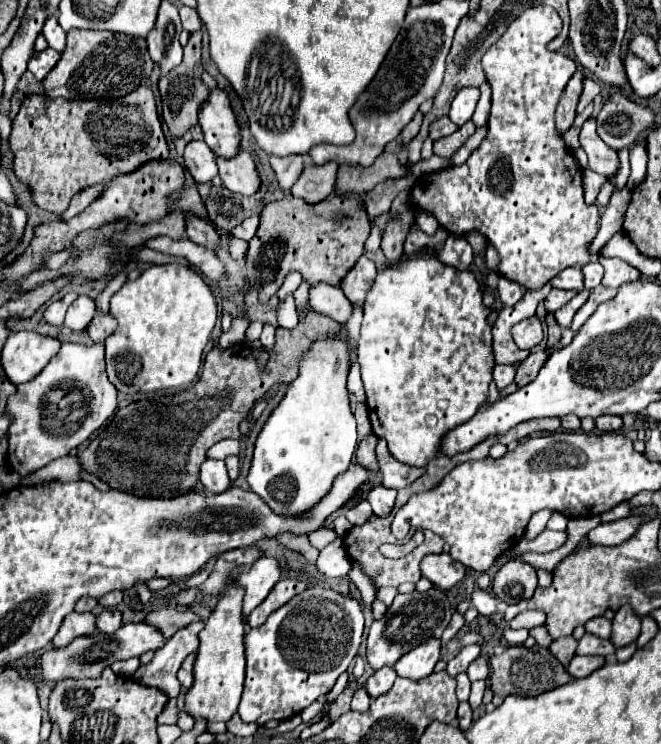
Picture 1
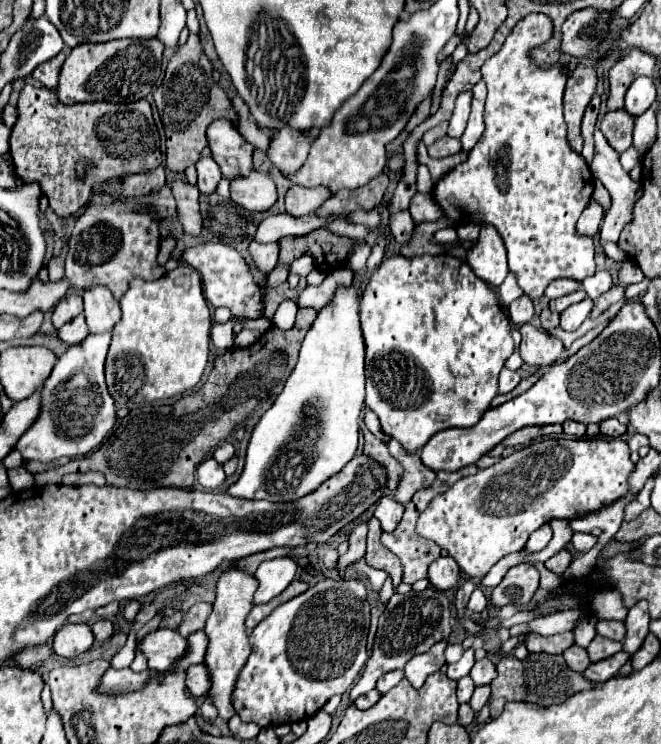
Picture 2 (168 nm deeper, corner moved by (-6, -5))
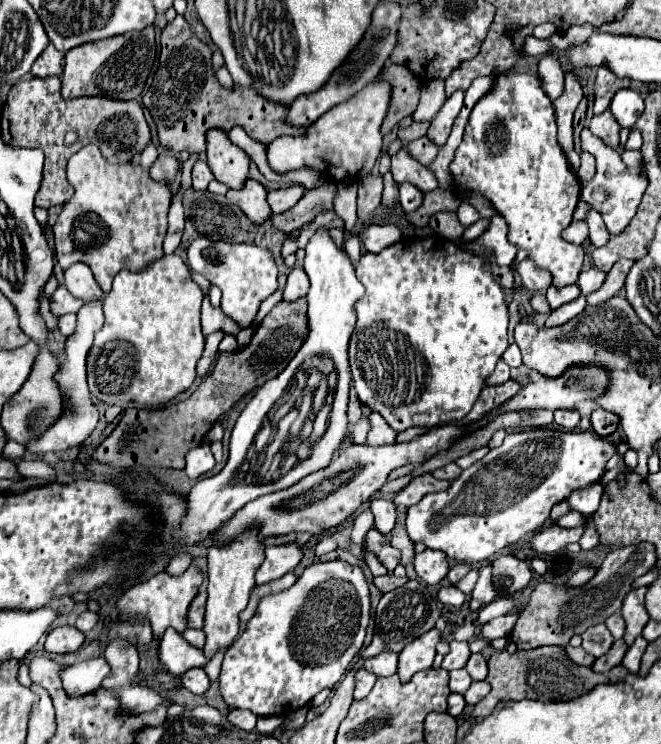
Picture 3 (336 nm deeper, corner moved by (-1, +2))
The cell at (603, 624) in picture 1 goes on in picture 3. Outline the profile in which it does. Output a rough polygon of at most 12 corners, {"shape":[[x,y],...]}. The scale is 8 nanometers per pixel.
{"shape":[[611,614],[605,626],[613,638],[623,638],[625,620],[621,614]]}

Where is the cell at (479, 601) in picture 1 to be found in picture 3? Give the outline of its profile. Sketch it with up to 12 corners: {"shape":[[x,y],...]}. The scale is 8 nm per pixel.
{"shape":[[455,586],[441,588],[437,600],[463,606],[467,596]]}

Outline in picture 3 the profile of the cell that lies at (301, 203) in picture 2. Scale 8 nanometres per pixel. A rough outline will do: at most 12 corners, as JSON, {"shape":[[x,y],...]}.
{"shape":[[301,184],[271,190],[267,200],[275,214],[293,208],[307,190]]}

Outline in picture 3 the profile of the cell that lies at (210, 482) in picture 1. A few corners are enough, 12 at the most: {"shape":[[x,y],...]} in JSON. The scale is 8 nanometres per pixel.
{"shape":[[209,444],[187,454],[185,474],[191,480],[211,472],[215,458]]}

